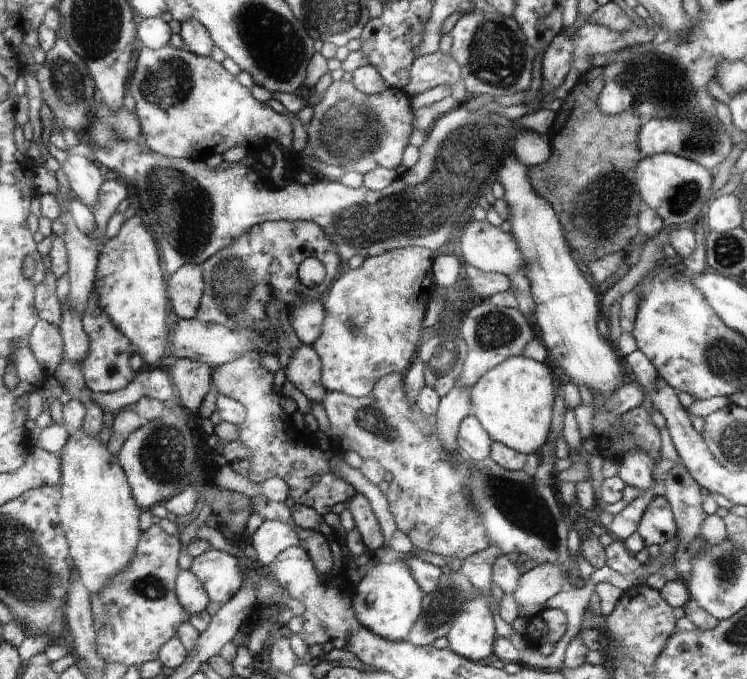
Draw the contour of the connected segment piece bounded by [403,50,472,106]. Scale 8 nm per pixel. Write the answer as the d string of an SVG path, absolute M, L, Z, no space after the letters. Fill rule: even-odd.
M439 50L414 59L410 67L410 80L403 89L410 97L415 97L438 84L450 86L458 106L463 106L472 97L462 80L460 64L452 52L442 54Z

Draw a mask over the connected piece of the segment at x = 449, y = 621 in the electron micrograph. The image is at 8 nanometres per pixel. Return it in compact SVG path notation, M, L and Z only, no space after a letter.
M453 569L449 574L442 574L438 588L423 598L422 616L419 617L416 626L412 626L412 634L411 637L408 638L408 642L420 647L433 646L434 640L438 640L438 638L442 638L442 636L447 636L450 627L459 616L464 602L466 602L468 598L472 598L474 594L479 593L470 580L457 569Z

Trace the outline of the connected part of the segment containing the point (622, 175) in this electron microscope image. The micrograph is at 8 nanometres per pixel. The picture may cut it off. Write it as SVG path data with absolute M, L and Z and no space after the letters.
M591 67L581 73L578 82L562 100L556 118L548 130L551 141L548 160L528 167L532 188L552 206L560 220L564 240L577 252L586 269L590 262L602 259L602 256L610 255L610 252L624 252L632 236L638 234L634 212L638 212L638 202L642 202L635 184L635 170L638 164L636 160L641 155L636 154L636 150L639 149L639 132L643 124L640 116L634 112L626 111L616 116L602 114L596 106L596 100L603 84L601 67Z

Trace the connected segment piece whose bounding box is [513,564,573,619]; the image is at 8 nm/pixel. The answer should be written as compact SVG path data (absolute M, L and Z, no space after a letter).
M539 564L522 574L518 588L513 592L519 608L524 608L526 619L540 613L546 600L564 590L573 588L568 574L556 564Z

